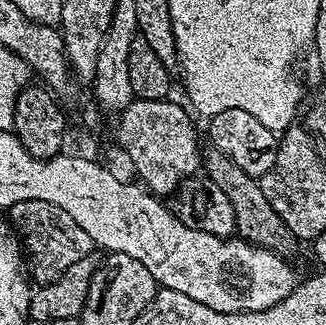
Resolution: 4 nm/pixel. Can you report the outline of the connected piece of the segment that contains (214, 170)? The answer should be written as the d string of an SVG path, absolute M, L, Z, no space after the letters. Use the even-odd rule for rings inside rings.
M209 148L203 154L203 170L208 181L219 184L219 189L227 195L227 200L235 208L235 220L237 221L237 234L244 241L251 242L255 246L261 246L264 250L272 250L273 253L282 256L289 256L296 246L299 246L298 239L283 224L279 212L271 208L267 196L263 196L263 188L260 181L251 177L239 164L235 164L223 152ZM209 173L209 174L208 174Z

